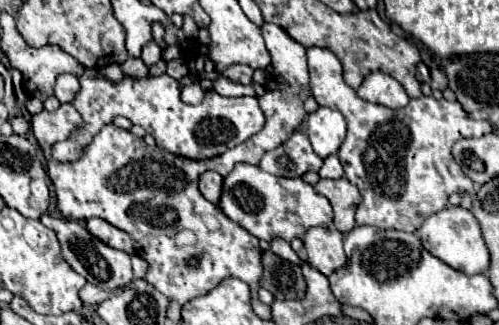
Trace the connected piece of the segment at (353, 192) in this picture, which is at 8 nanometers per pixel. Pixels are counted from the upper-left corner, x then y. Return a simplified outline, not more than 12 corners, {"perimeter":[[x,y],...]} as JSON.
{"perimeter":[[347,178],[319,180],[315,190],[329,198],[335,228],[347,234],[355,226],[361,202]]}

